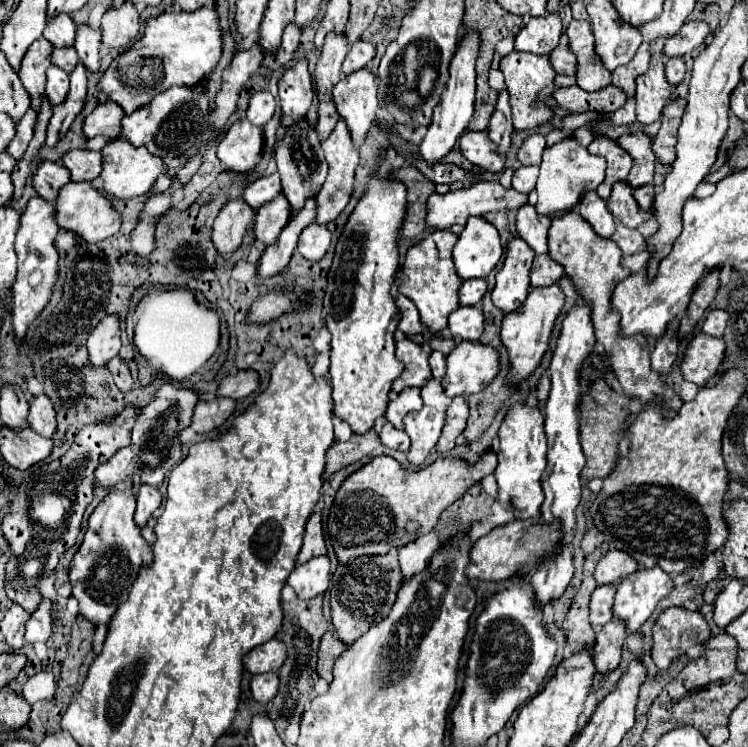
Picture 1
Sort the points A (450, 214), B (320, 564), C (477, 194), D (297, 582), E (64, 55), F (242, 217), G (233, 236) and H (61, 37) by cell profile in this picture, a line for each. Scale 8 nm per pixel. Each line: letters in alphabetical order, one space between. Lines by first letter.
A C
B D
E
F G
H

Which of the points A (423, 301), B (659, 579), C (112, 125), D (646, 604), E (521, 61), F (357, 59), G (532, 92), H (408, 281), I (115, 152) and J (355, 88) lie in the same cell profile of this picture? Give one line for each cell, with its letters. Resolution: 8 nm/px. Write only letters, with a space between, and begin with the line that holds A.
A H
B D
C
E G
F
I
J

